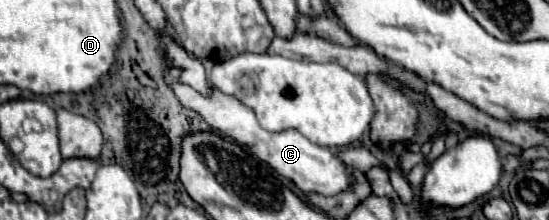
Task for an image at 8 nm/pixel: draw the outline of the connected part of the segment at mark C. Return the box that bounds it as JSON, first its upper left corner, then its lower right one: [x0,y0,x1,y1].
[165,67,355,197]

